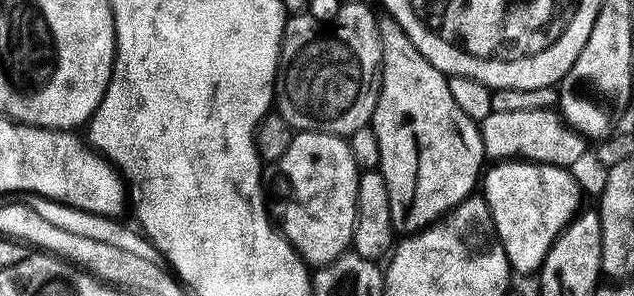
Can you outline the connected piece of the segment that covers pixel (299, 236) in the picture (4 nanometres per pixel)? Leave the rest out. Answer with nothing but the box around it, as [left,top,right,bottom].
[276,131,360,269]

